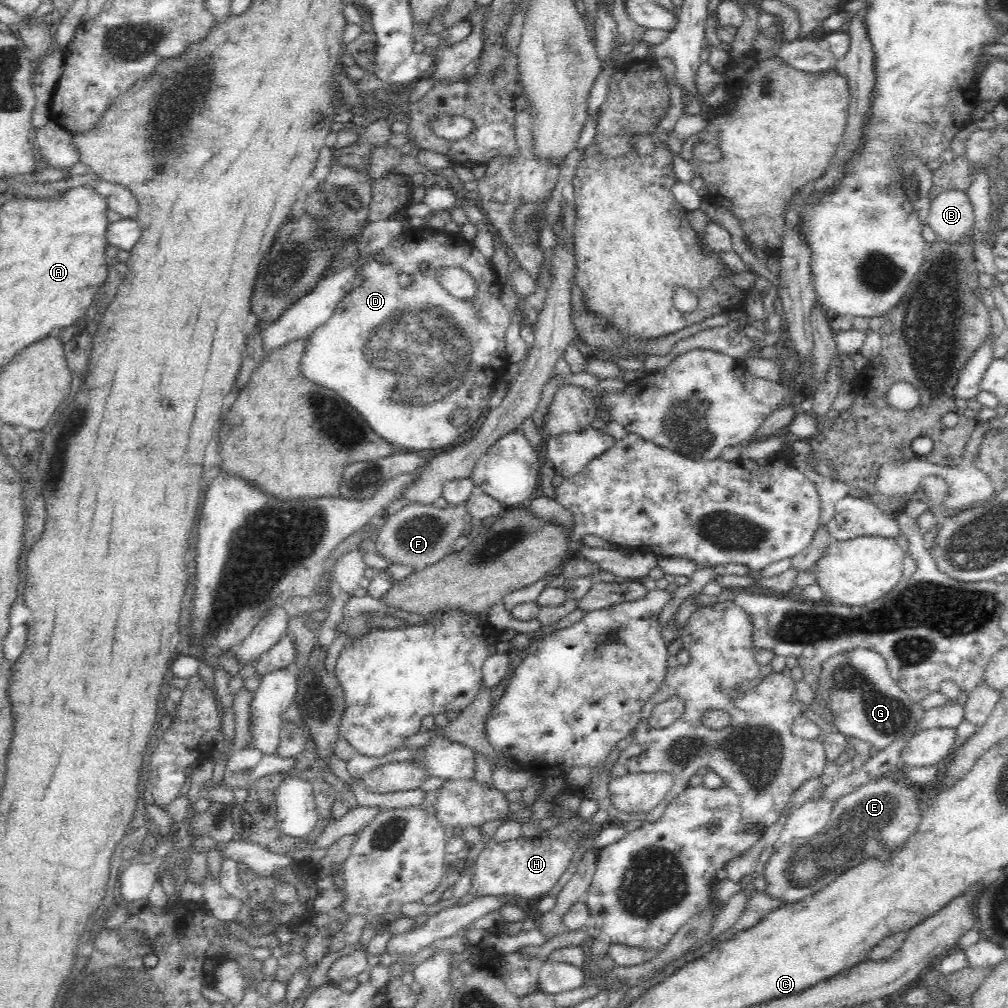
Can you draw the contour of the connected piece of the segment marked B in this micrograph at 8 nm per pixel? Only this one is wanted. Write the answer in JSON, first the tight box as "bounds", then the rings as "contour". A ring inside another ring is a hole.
{"bounds":[928,187,974,240],"contour":[[[946,187],[933,196],[928,224],[936,236],[946,240],[959,239],[974,224],[974,207],[967,189]]]}

